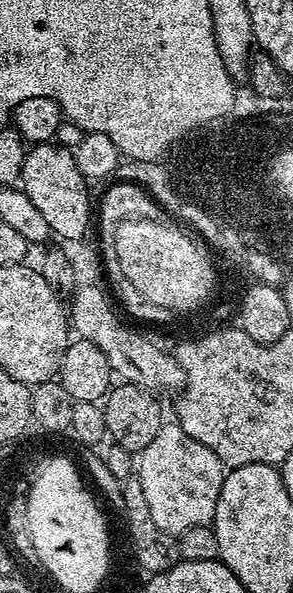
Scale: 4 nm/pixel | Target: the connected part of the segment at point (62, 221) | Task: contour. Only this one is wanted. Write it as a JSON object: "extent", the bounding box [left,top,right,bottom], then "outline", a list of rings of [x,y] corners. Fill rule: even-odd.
{"extent":[19,141,94,238],"outline":[[[55,141],[33,145],[25,153],[19,185],[24,194],[30,196],[34,208],[51,228],[53,235],[60,238],[80,238],[94,222],[94,202],[88,199],[89,183],[78,172],[75,153]]]}

